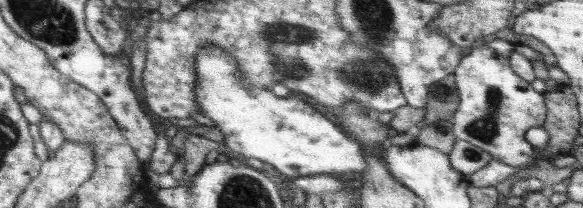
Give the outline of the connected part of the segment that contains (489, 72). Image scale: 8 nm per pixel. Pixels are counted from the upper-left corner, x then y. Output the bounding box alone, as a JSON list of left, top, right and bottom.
[452,47,546,167]

